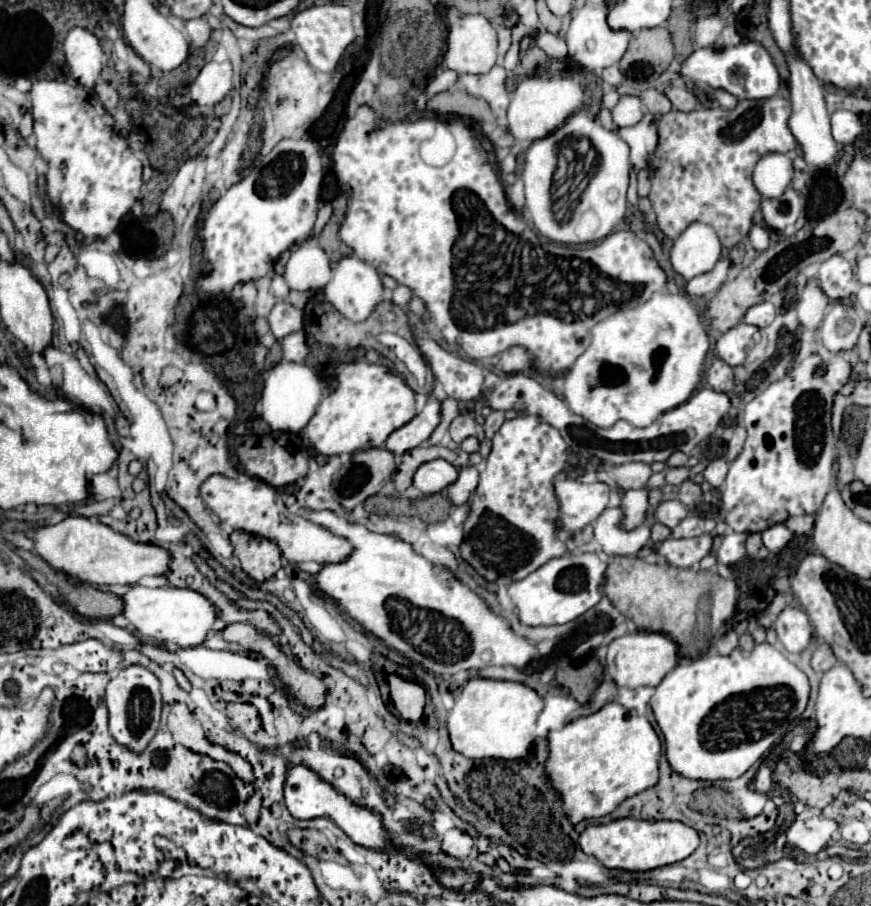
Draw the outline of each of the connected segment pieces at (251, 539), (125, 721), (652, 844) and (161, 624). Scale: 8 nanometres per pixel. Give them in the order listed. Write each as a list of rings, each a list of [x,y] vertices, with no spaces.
[[[234,531],[230,541],[234,545],[234,555],[242,563],[242,569],[256,581],[270,579],[282,567],[282,553],[272,539],[246,531]]]
[[[142,665],[124,667],[114,679],[110,679],[106,687],[106,705],[110,713],[110,733],[120,743],[130,747],[132,751],[144,751],[158,731],[160,723],[160,681],[158,677]]]
[[[622,817],[610,823],[592,825],[580,833],[580,847],[584,853],[594,855],[602,865],[610,869],[626,871],[648,871],[678,863],[692,855],[698,843],[698,833],[680,821],[638,821],[634,817]]]
[[[134,585],[124,597],[124,617],[142,633],[144,643],[158,643],[170,651],[178,647],[196,647],[202,645],[208,637],[208,631],[218,619],[218,609],[198,591],[180,589],[180,587],[164,587],[150,589],[142,585]]]

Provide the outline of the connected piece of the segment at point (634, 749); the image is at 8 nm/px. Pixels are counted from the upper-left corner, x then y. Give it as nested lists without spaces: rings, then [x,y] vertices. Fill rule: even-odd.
[[[608,703],[590,717],[576,719],[572,723],[564,725],[560,731],[550,731],[548,743],[550,743],[550,757],[548,757],[544,771],[546,771],[552,787],[556,791],[560,791],[562,801],[564,801],[564,811],[574,825],[582,819],[604,817],[604,815],[612,813],[626,797],[638,795],[644,789],[654,787],[660,779],[662,743],[654,731],[654,727],[648,723],[646,717],[642,717],[634,711],[624,711],[624,707],[618,703]]]

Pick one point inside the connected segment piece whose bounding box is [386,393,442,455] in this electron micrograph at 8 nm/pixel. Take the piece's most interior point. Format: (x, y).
(416, 432)

